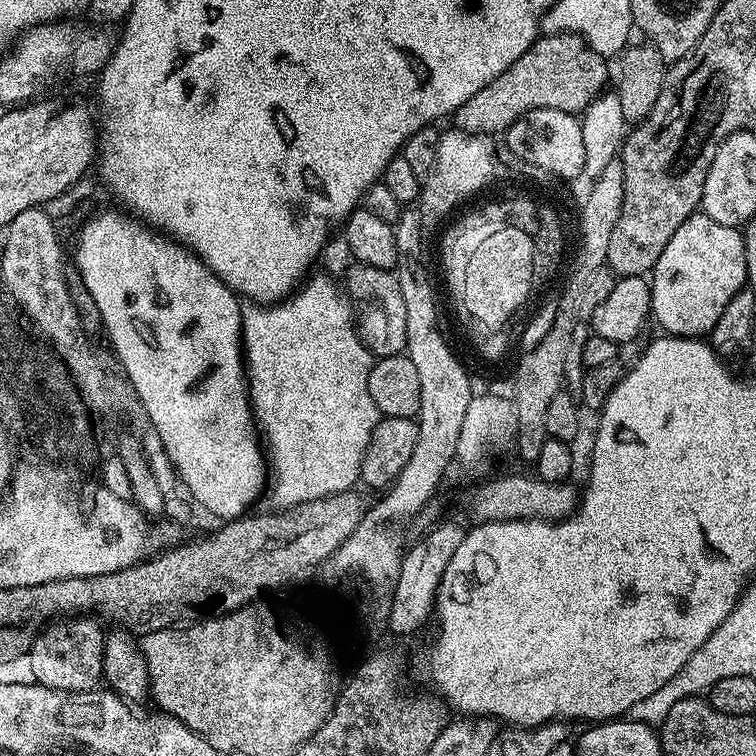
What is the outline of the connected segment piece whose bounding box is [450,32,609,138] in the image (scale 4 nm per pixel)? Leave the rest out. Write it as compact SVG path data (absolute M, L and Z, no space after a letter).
M574 32L541 35L518 62L514 62L494 78L474 98L466 98L462 106L452 113L450 120L462 132L495 137L495 132L504 132L516 121L523 120L529 112L539 108L553 108L573 114L583 114L596 97L605 91L608 80L609 61L589 48L583 36Z

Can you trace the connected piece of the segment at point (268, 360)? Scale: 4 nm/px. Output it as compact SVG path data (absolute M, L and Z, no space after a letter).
M332 278L323 279L309 279L307 282L301 283L291 296L281 300L279 304L267 306L252 304L245 307L242 312L240 334L244 342L248 401L252 403L252 415L259 431L262 433L262 440L267 448L266 459L270 465L270 492L272 488L272 504L273 509L276 510L296 508L300 504L305 504L307 500L326 498L339 492L355 489L360 480L360 463L366 454L370 438L374 434L374 426L382 419L379 410L374 406L374 398L370 398L370 370L374 363L374 357L357 333L349 301L345 299L342 292L342 297L340 297L340 292L336 289L337 281Z

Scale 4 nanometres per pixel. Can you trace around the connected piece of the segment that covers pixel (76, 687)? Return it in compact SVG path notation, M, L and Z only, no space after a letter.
M88 614L70 616L67 618L57 618L47 626L40 629L36 641L29 646L26 653L28 668L32 671L31 679L37 684L62 690L63 692L90 692L97 687L96 683L101 683L104 675L104 642L106 639L105 629L99 619Z

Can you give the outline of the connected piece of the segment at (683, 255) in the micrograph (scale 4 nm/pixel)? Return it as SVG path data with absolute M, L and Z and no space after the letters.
M697 210L674 230L670 242L666 242L666 250L662 250L662 258L651 270L651 319L657 320L670 336L707 337L718 318L722 318L722 310L726 310L730 298L745 291L747 282L741 229L722 226L722 222L714 222L714 218Z

